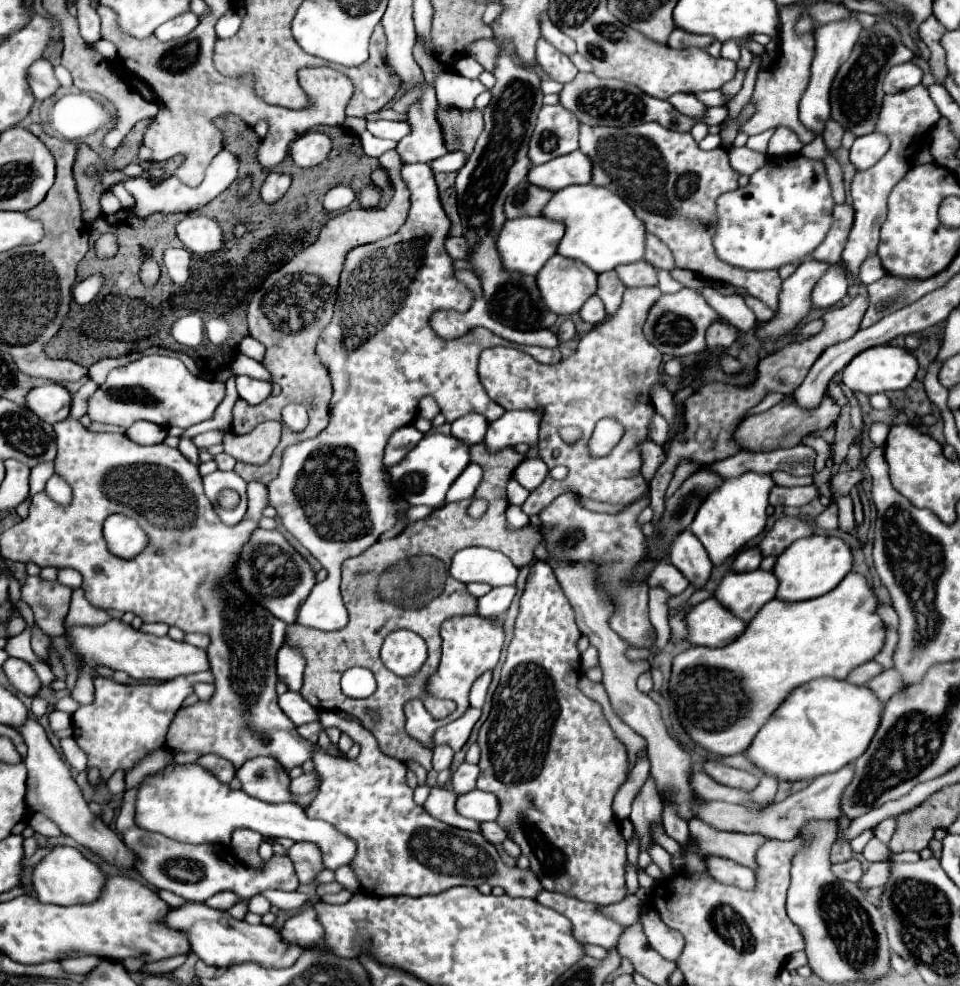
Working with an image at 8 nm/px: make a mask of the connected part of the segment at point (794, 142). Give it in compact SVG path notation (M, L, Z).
M777 127L769 139L769 155L793 155L801 153L803 147L805 145L799 141L797 133L793 133L789 127Z

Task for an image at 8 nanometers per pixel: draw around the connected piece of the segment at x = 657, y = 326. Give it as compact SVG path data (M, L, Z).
M681 289L673 295L663 295L649 311L647 323L643 327L645 337L665 355L683 357L691 353L703 353L705 345L705 331L717 319L717 313L705 303L705 299L693 289Z

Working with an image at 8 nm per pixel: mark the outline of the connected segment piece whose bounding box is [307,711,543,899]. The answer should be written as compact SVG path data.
M322 711L320 723L336 726L361 745L361 753L355 759L329 757L315 753L313 763L321 775L321 787L317 797L307 809L311 819L333 823L337 831L349 835L357 843L357 855L349 867L355 871L361 889L369 895L433 895L449 887L483 883L499 885L511 897L533 899L543 887L531 869L507 867L497 849L481 835L449 827L425 813L421 805L413 801L413 789L405 781L407 767L385 753L381 753L377 739L359 723L342 719L336 712Z

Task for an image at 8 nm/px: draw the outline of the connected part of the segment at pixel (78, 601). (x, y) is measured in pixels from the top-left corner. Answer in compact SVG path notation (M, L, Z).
M75 589L73 591L73 599L71 599L71 609L67 615L67 625L71 627L79 627L79 625L103 625L107 623L109 615L103 609L97 609L93 605L87 603L87 599L83 597L83 589Z

